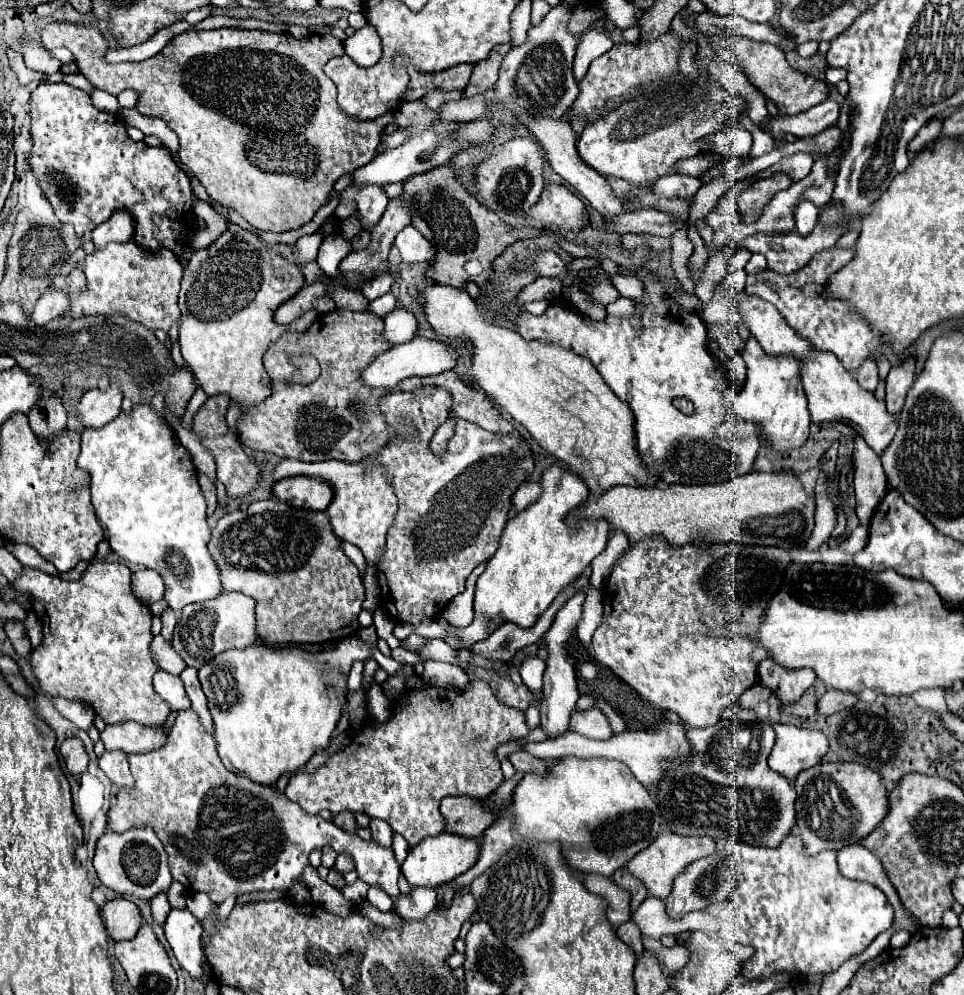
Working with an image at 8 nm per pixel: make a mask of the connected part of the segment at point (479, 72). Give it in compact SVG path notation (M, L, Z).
M497 46L493 48L493 52L489 54L489 58L477 62L473 66L473 74L471 74L471 82L467 84L465 88L465 96L475 96L475 94L481 94L481 92L487 92L493 88L493 84L497 82L497 76L499 76L499 66L501 66L501 60L503 60L503 50L509 50L509 46Z

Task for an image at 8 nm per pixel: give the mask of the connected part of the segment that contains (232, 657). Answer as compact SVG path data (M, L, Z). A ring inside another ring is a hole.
M253 644L243 650L225 650L199 668L199 680L209 700L215 722L215 742L227 770L247 776L257 784L275 784L281 774L299 772L309 758L329 746L331 732L345 706L345 672L353 662L345 662L339 650L309 652L301 648L267 648Z

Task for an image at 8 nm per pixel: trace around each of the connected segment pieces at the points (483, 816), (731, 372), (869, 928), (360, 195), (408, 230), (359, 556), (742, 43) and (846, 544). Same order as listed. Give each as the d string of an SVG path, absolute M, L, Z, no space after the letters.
M447 796L441 800L441 814L447 820L447 832L479 838L495 822L497 812L483 804L483 798Z
M731 356L727 360L727 376L733 380L733 386L737 390L743 388L743 382L745 382L745 362L741 356Z
M797 834L787 836L779 848L729 842L723 850L723 856L733 860L737 884L727 900L711 904L707 912L725 924L731 924L735 928L737 942L755 948L755 954L743 964L743 976L747 978L771 976L781 970L795 972L795 976L835 972L843 962L859 956L881 932L893 924L893 908L877 886L845 878L837 868L837 852L833 850L807 856L803 852L803 840Z
M369 186L369 188L345 188L341 194L340 202L354 201L359 206L359 220L363 224L377 224L381 220L385 206L387 206L387 194L383 186Z
M405 226L397 234L395 246L399 248L403 262L433 260L433 244L429 244L429 240L425 240L425 236L421 236L413 226Z
M342 541L342 548L349 559L357 566L361 578L363 578L367 563L362 552L351 543Z
M711 38L711 44L713 44L715 52L725 54L731 62L739 62L739 66L745 70L749 82L757 90L761 90L767 98L771 98L783 116L801 114L801 112L825 102L825 98L829 98L829 94L831 94L829 84L825 80L819 80L815 76L805 76L805 74L793 70L787 64L785 54L779 46L767 44L767 42L745 40L745 38Z
M859 526L859 528L855 528L855 530L853 530L853 534L851 534L847 540L843 540L841 550L843 550L843 552L847 552L849 556L855 556L861 548L865 548L867 538L869 538L867 526Z

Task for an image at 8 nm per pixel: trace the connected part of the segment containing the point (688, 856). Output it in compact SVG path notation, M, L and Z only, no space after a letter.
M661 832L657 836L657 840L649 848L645 848L645 852L639 852L637 856L633 856L633 860L629 860L629 864L625 868L645 884L645 888L651 896L665 900L673 888L673 880L681 872L685 872L685 868L693 860L705 858L713 852L715 852L715 840L709 836L699 838L699 836L681 836L681 834L673 834L673 832Z

